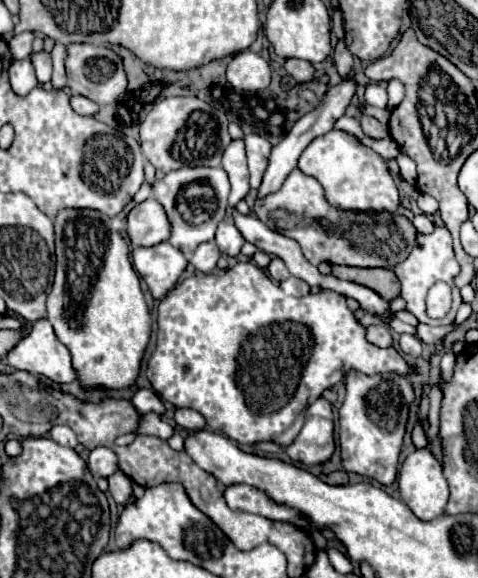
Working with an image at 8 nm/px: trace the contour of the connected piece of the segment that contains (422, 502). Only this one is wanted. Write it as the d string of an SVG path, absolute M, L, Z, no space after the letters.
M417 449L411 453L401 471L399 471L399 493L401 501L421 519L421 521L431 521L439 515L445 513L445 505L449 499L449 487L443 477L443 467L441 463L431 455L431 449Z

